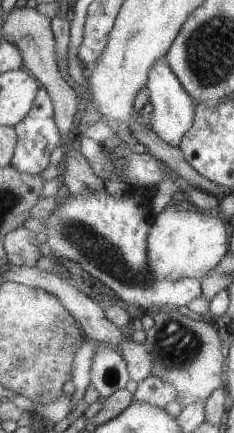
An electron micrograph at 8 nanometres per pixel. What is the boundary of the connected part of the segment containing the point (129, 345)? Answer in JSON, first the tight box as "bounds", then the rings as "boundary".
{"bounds":[118,339,156,383],"boundary":[[[127,339],[124,343],[118,343],[118,350],[124,356],[128,364],[128,373],[130,379],[140,383],[147,377],[152,376],[152,367],[156,365],[154,357],[147,351],[145,343],[137,343],[131,339]]]}

